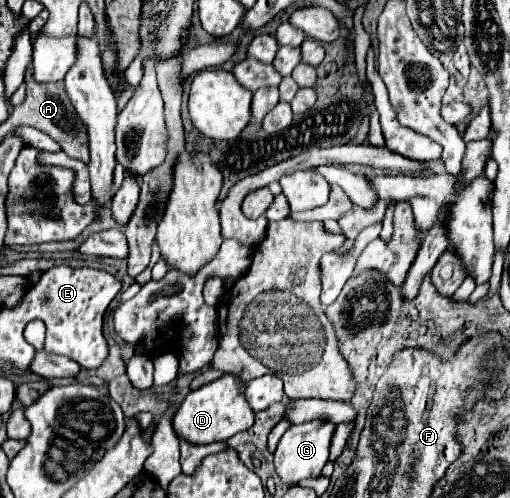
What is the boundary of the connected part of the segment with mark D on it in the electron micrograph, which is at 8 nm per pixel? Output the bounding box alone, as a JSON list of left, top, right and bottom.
[173,374,253,446]

